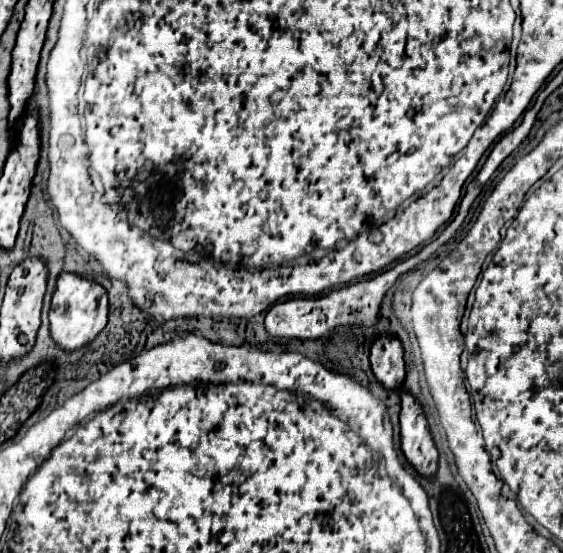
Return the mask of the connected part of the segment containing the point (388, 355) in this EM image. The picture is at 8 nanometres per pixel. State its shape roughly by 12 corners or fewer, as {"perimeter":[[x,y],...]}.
{"perimeter":[[379,336],[371,368],[383,388],[405,382],[401,342]]}

